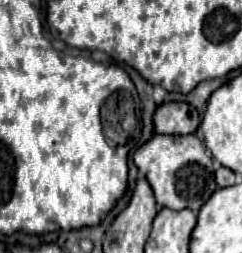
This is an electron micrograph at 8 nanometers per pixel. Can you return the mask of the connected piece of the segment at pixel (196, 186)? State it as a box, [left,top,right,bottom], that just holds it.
[133,134,217,212]

